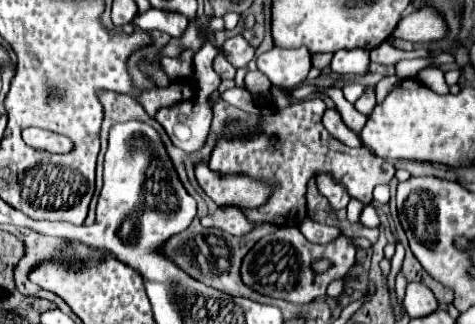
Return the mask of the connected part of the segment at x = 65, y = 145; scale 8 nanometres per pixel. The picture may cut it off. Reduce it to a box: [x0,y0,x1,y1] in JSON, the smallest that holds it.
[23,127,71,153]

